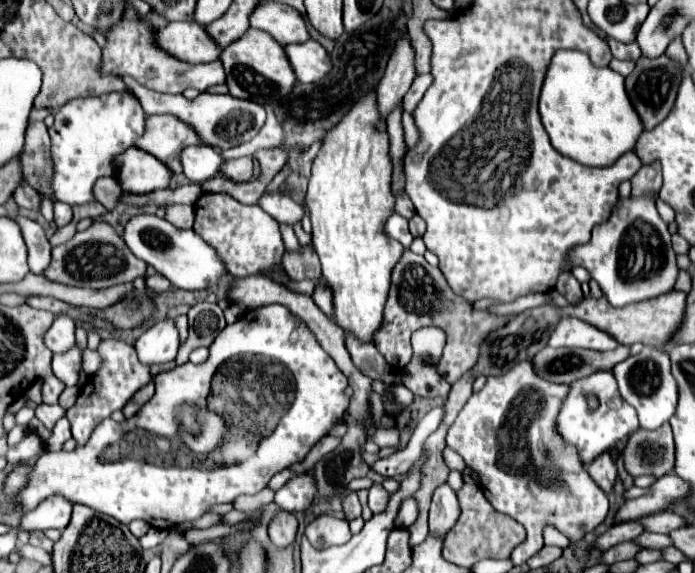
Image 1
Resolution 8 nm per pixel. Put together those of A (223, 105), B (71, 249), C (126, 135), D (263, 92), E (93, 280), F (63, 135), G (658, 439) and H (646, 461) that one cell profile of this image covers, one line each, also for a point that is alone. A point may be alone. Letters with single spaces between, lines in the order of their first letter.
A
B E
C F
D
G H

